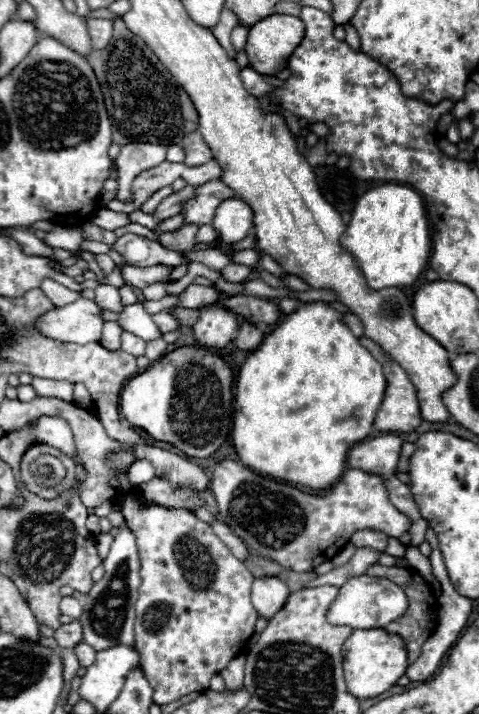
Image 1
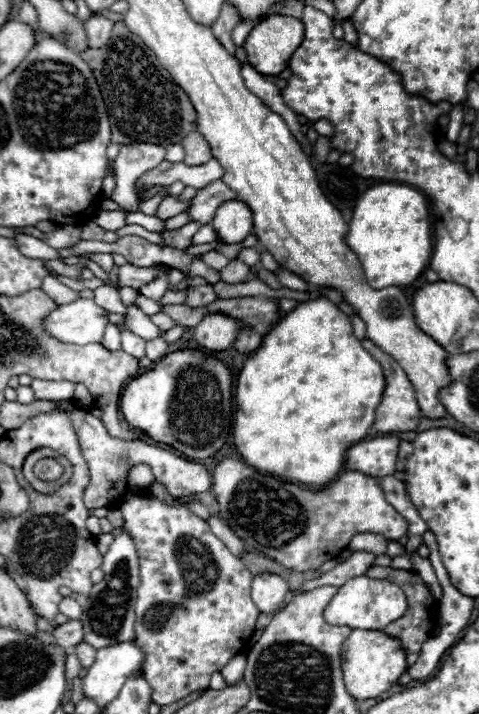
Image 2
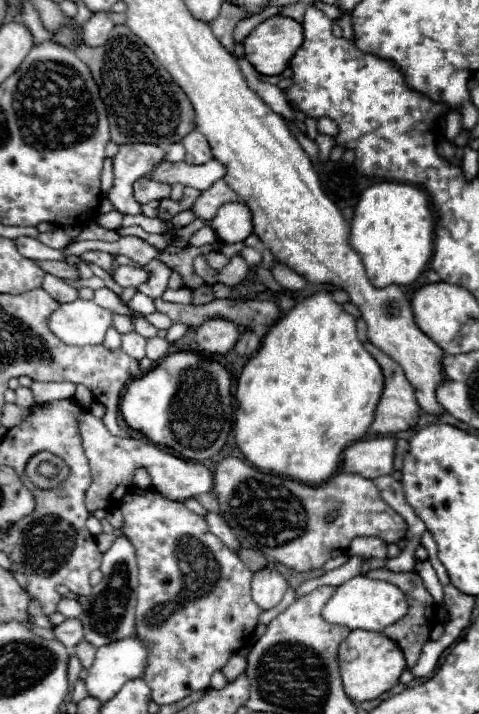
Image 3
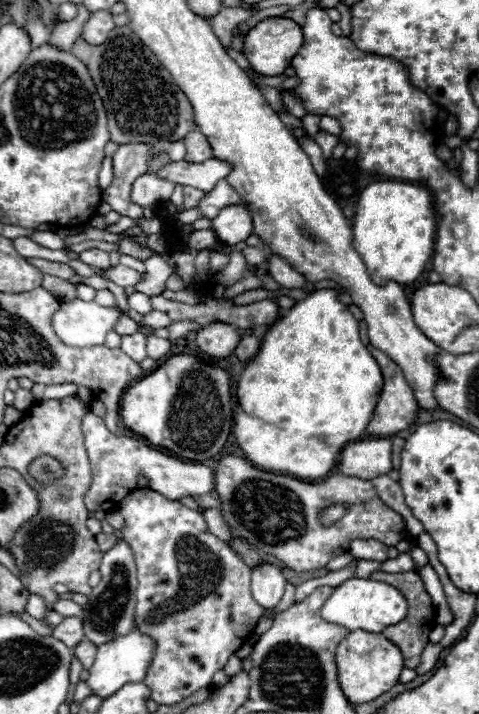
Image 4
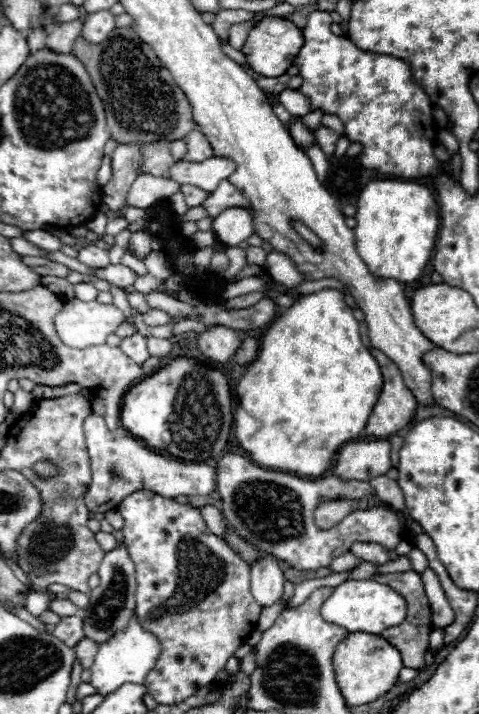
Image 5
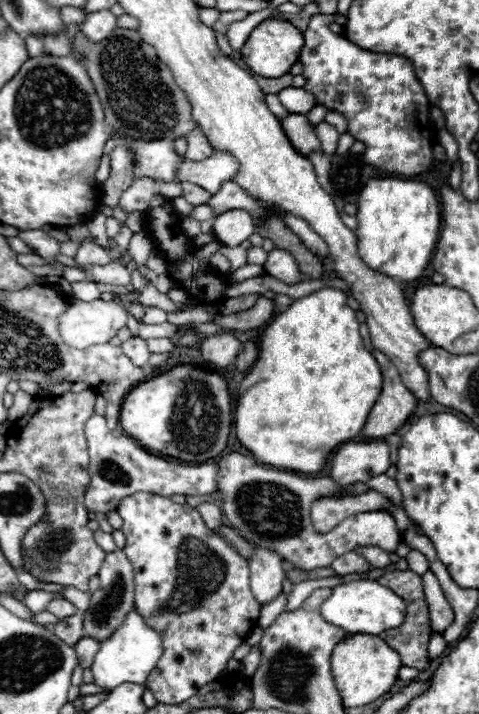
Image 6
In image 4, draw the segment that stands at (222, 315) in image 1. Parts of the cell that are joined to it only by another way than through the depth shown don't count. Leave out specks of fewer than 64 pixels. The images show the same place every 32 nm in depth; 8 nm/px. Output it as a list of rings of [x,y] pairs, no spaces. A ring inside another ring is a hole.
[[[212,322],[196,334],[196,342],[206,358],[224,360],[236,350],[236,346],[240,342],[240,334],[236,328],[232,328],[228,324]]]

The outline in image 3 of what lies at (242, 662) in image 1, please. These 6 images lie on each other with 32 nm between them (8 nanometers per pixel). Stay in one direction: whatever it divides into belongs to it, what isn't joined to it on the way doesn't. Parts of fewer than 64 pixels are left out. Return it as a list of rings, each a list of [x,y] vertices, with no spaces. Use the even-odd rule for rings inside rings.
[[[234,654],[232,658],[230,658],[230,662],[224,666],[224,676],[228,678],[228,682],[232,682],[234,678],[238,678],[242,672],[246,670],[246,658],[244,656],[238,656],[238,654]]]

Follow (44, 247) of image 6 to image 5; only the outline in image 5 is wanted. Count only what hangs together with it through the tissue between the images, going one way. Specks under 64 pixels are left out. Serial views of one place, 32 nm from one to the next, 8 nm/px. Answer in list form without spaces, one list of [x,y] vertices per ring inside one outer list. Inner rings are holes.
[[[32,230],[32,232],[24,232],[22,236],[24,236],[28,242],[32,242],[34,246],[38,246],[38,248],[42,248],[42,250],[46,250],[46,252],[60,250],[60,246],[62,246],[62,242],[60,242],[56,236],[52,236],[50,232],[46,232],[46,230]]]

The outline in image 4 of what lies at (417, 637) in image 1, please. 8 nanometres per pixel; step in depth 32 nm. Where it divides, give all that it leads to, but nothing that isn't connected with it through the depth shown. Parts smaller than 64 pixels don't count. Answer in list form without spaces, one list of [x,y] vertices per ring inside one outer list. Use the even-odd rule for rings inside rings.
[[[374,572],[370,576],[372,580],[380,580],[380,582],[390,582],[390,586],[402,590],[406,602],[410,602],[410,614],[398,624],[398,626],[388,626],[382,634],[400,648],[402,652],[402,658],[404,658],[404,666],[406,668],[416,668],[420,664],[420,656],[422,656],[422,650],[424,646],[428,644],[428,634],[430,630],[434,628],[434,610],[432,610],[432,602],[430,602],[430,596],[426,594],[424,590],[424,584],[422,584],[422,578],[418,572],[402,572],[402,574],[386,574],[386,572]]]

